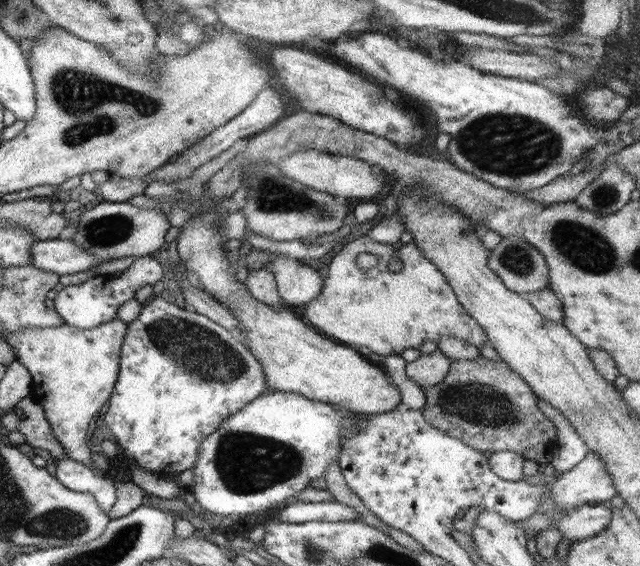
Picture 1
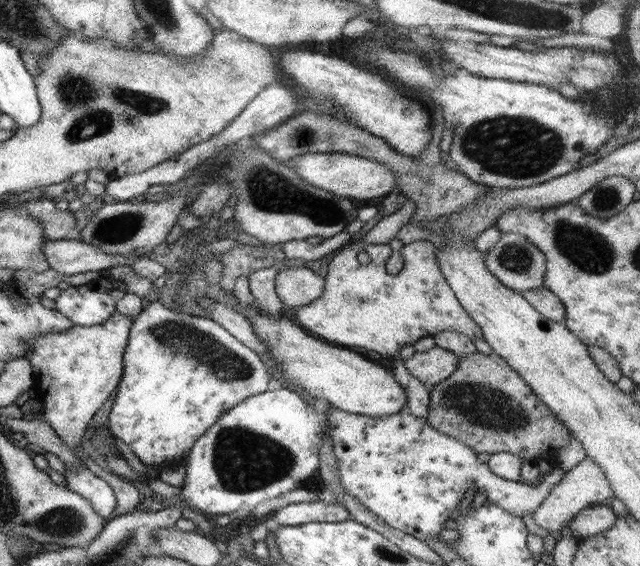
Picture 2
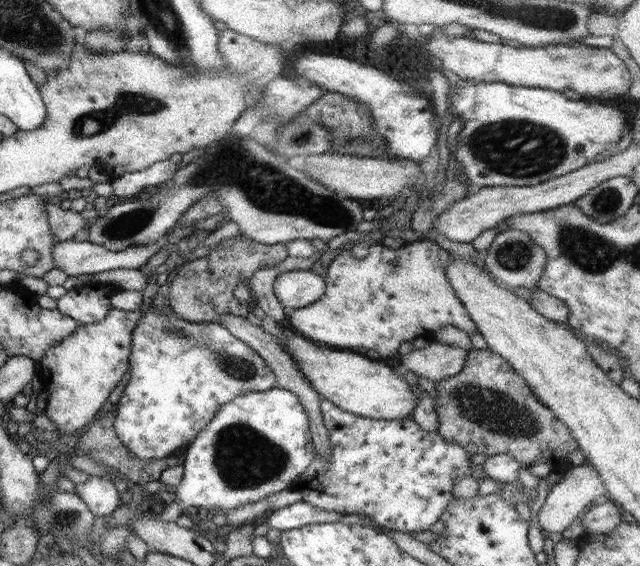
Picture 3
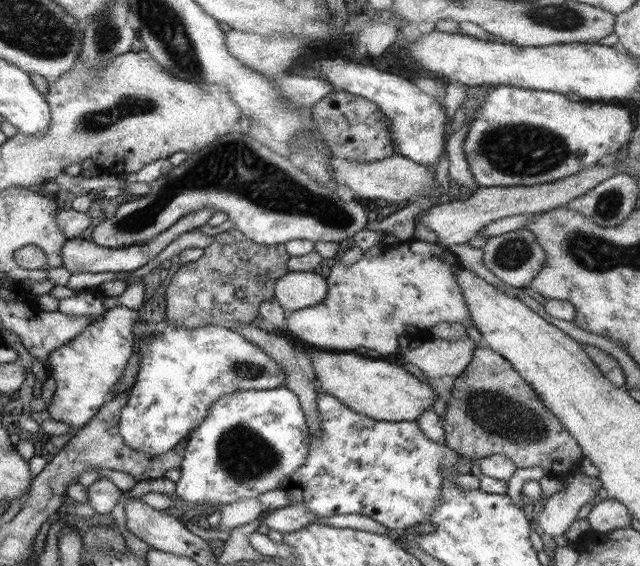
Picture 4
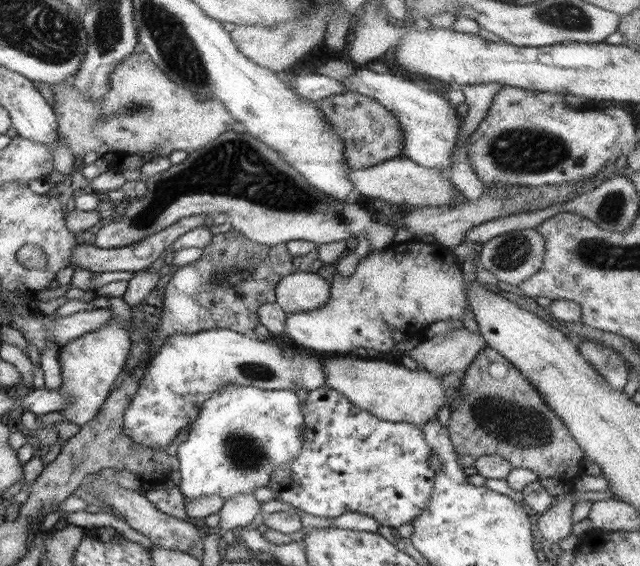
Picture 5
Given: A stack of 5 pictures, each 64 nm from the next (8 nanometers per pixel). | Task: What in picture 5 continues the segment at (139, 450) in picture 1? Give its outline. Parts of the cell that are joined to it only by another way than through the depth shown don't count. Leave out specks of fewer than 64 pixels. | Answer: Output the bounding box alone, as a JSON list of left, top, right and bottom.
[121,328,325,448]

